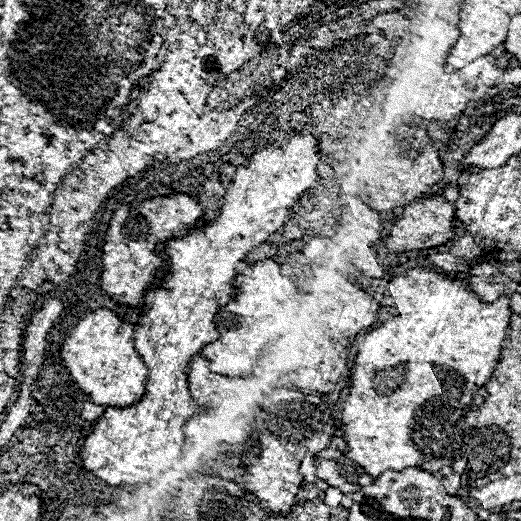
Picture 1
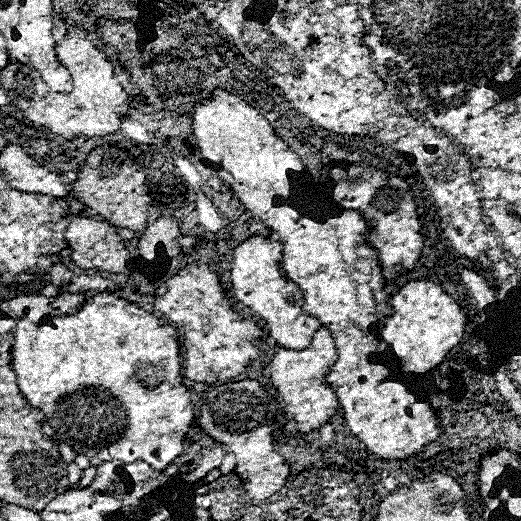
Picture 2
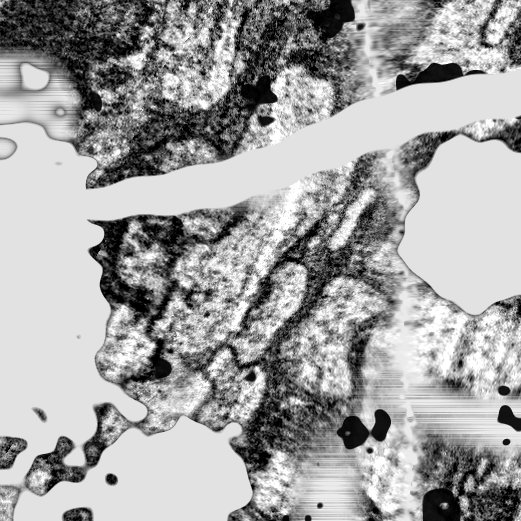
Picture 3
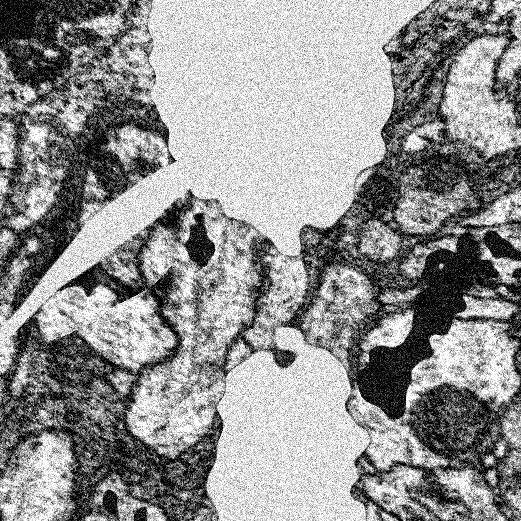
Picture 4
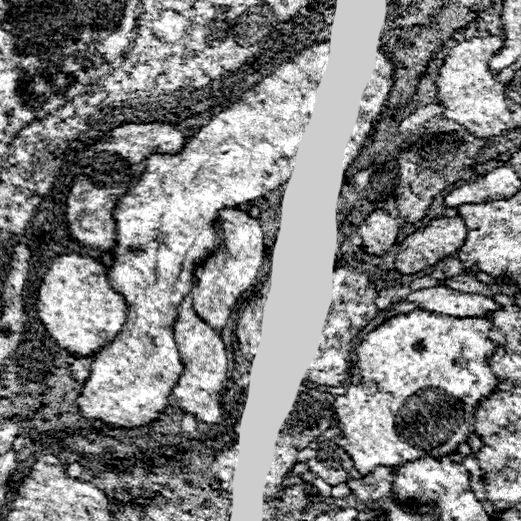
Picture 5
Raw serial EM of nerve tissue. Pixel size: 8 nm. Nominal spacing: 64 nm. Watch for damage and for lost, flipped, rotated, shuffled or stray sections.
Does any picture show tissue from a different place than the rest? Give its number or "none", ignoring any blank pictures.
none

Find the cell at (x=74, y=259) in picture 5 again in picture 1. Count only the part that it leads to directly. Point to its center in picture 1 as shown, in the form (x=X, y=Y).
(x=99, y=354)

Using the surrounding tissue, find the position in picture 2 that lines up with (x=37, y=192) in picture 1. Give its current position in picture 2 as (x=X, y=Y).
(x=485, y=169)

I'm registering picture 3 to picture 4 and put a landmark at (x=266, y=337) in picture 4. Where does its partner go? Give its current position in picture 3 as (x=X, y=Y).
(x=256, y=340)

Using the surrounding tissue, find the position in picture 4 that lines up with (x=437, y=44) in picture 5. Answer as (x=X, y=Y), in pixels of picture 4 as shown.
(x=423, y=63)

